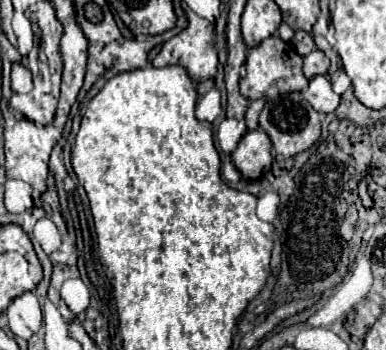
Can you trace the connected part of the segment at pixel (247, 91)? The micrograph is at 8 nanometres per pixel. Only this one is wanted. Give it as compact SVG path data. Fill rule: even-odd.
M277 33L267 37L265 41L261 41L257 47L251 47L247 53L247 61L245 61L245 69L247 75L241 79L241 95L245 95L247 99L259 99L263 95L267 95L267 91L273 87L273 83L277 81L285 81L285 93L287 91L301 91L303 87L303 71L301 71L301 55L295 53L295 47L285 43Z

